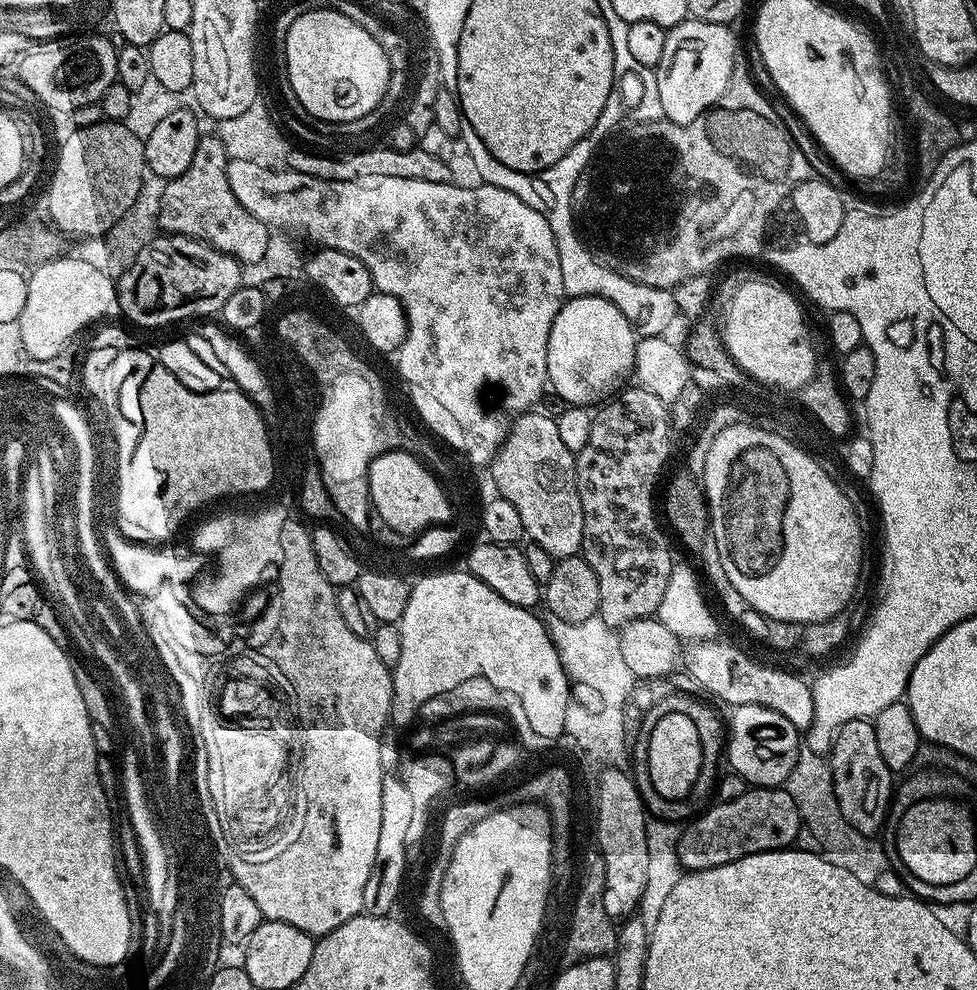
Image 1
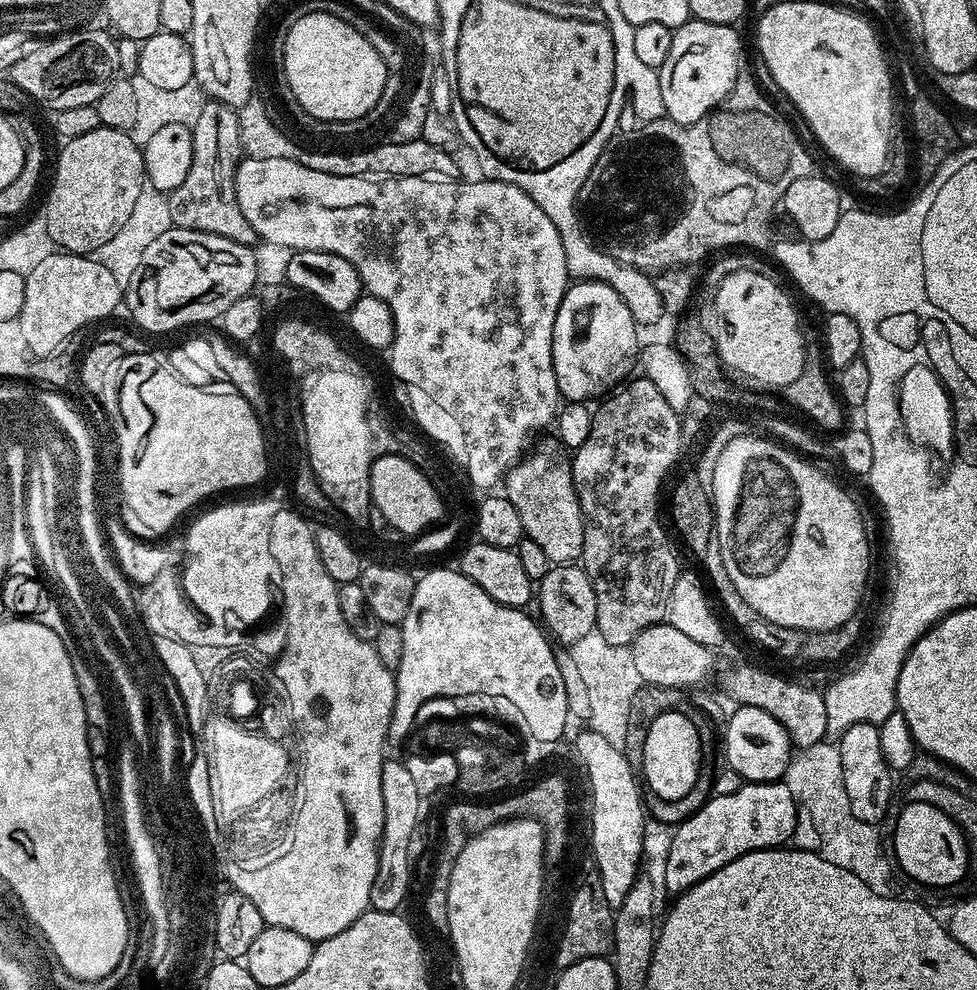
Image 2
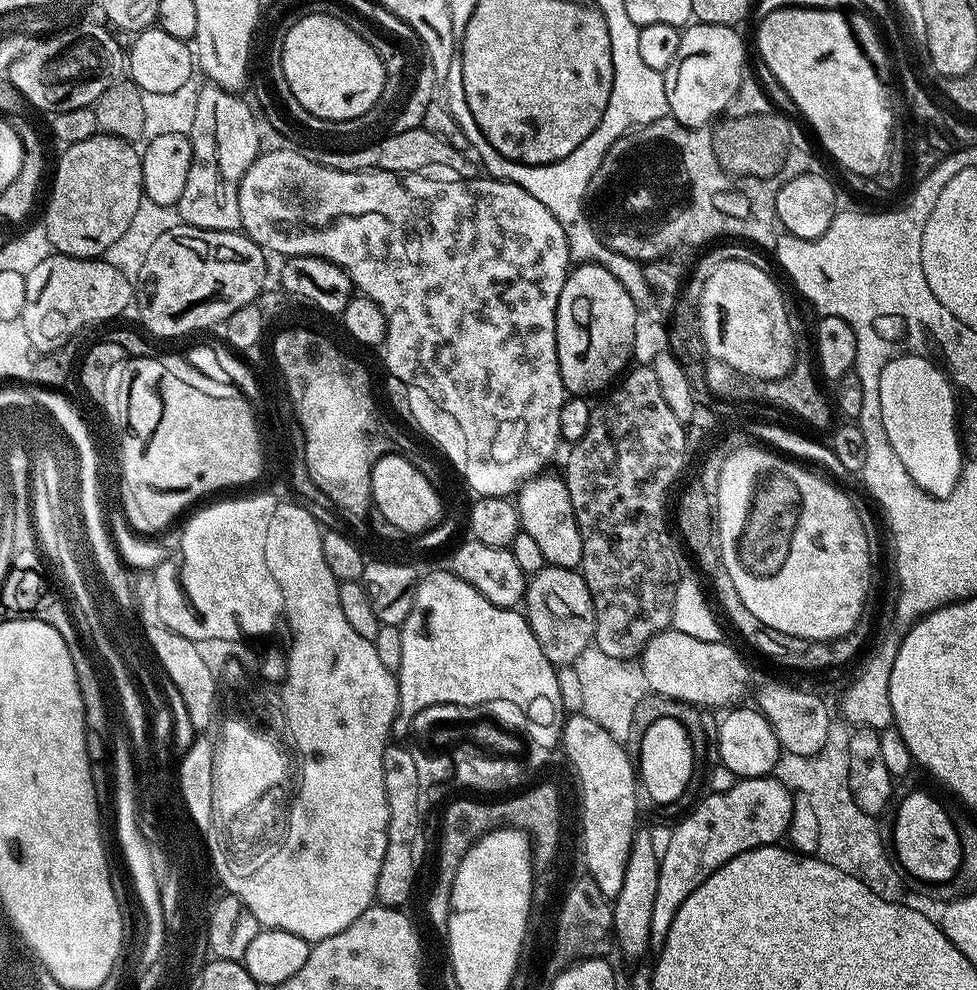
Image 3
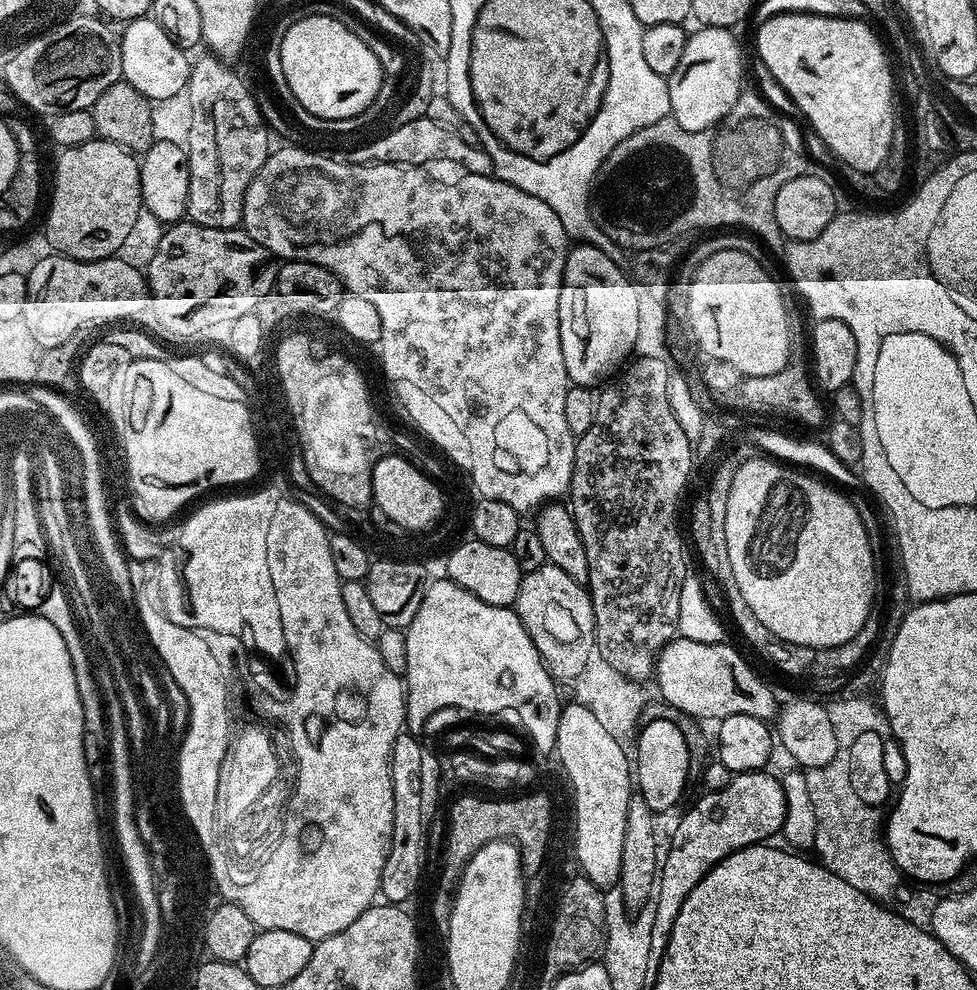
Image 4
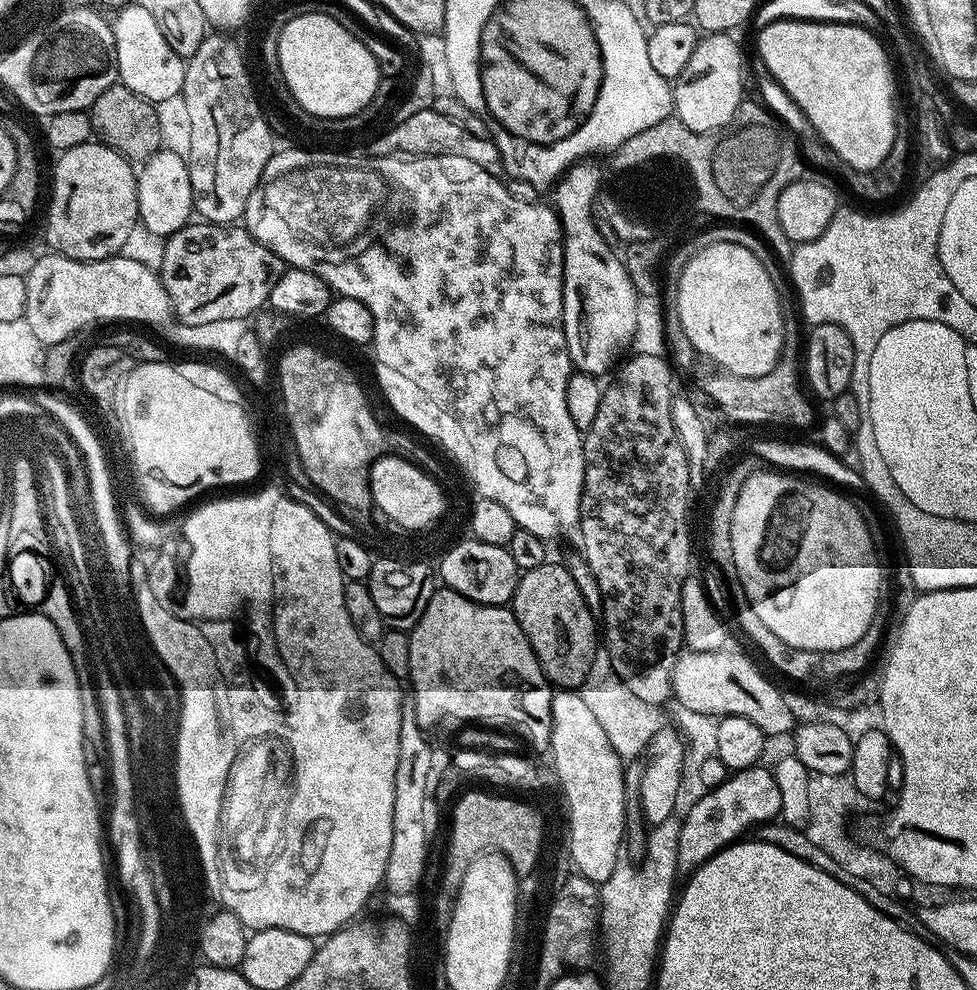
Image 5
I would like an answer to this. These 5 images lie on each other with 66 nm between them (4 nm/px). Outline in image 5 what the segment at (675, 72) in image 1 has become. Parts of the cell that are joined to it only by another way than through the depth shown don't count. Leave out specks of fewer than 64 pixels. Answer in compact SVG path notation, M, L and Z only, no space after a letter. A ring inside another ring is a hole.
M708 34L697 39L694 54L686 62L686 70L677 76L672 84L672 107L675 119L695 132L714 132L724 130L737 119L740 99L744 96L744 60L740 57L740 48L728 34Z

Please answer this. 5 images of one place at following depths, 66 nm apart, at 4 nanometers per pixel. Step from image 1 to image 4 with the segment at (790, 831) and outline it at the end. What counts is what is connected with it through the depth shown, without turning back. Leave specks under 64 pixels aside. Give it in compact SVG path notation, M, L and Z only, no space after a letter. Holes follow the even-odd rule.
M768 770L758 772L738 772L722 790L704 792L701 800L677 822L671 829L673 842L666 847L662 856L662 863L658 871L658 891L654 896L656 908L652 912L650 926L650 958L653 965L658 966L666 954L666 946L670 942L670 930L674 930L674 918L682 906L682 902L702 882L702 878L718 862L722 862L730 854L748 848L752 844L762 844L771 841L772 835L779 833L786 818L787 802L781 781L772 777Z

